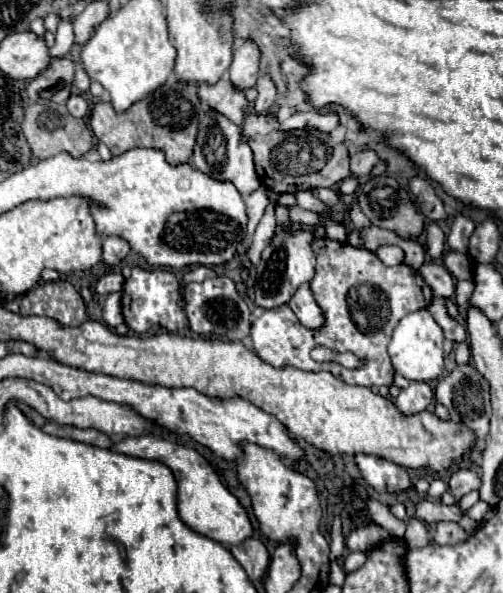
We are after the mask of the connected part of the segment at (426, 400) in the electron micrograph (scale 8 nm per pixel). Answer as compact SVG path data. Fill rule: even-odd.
M411 383L407 389L401 389L399 397L395 399L395 405L401 413L413 415L433 407L433 399L435 391L429 383Z

